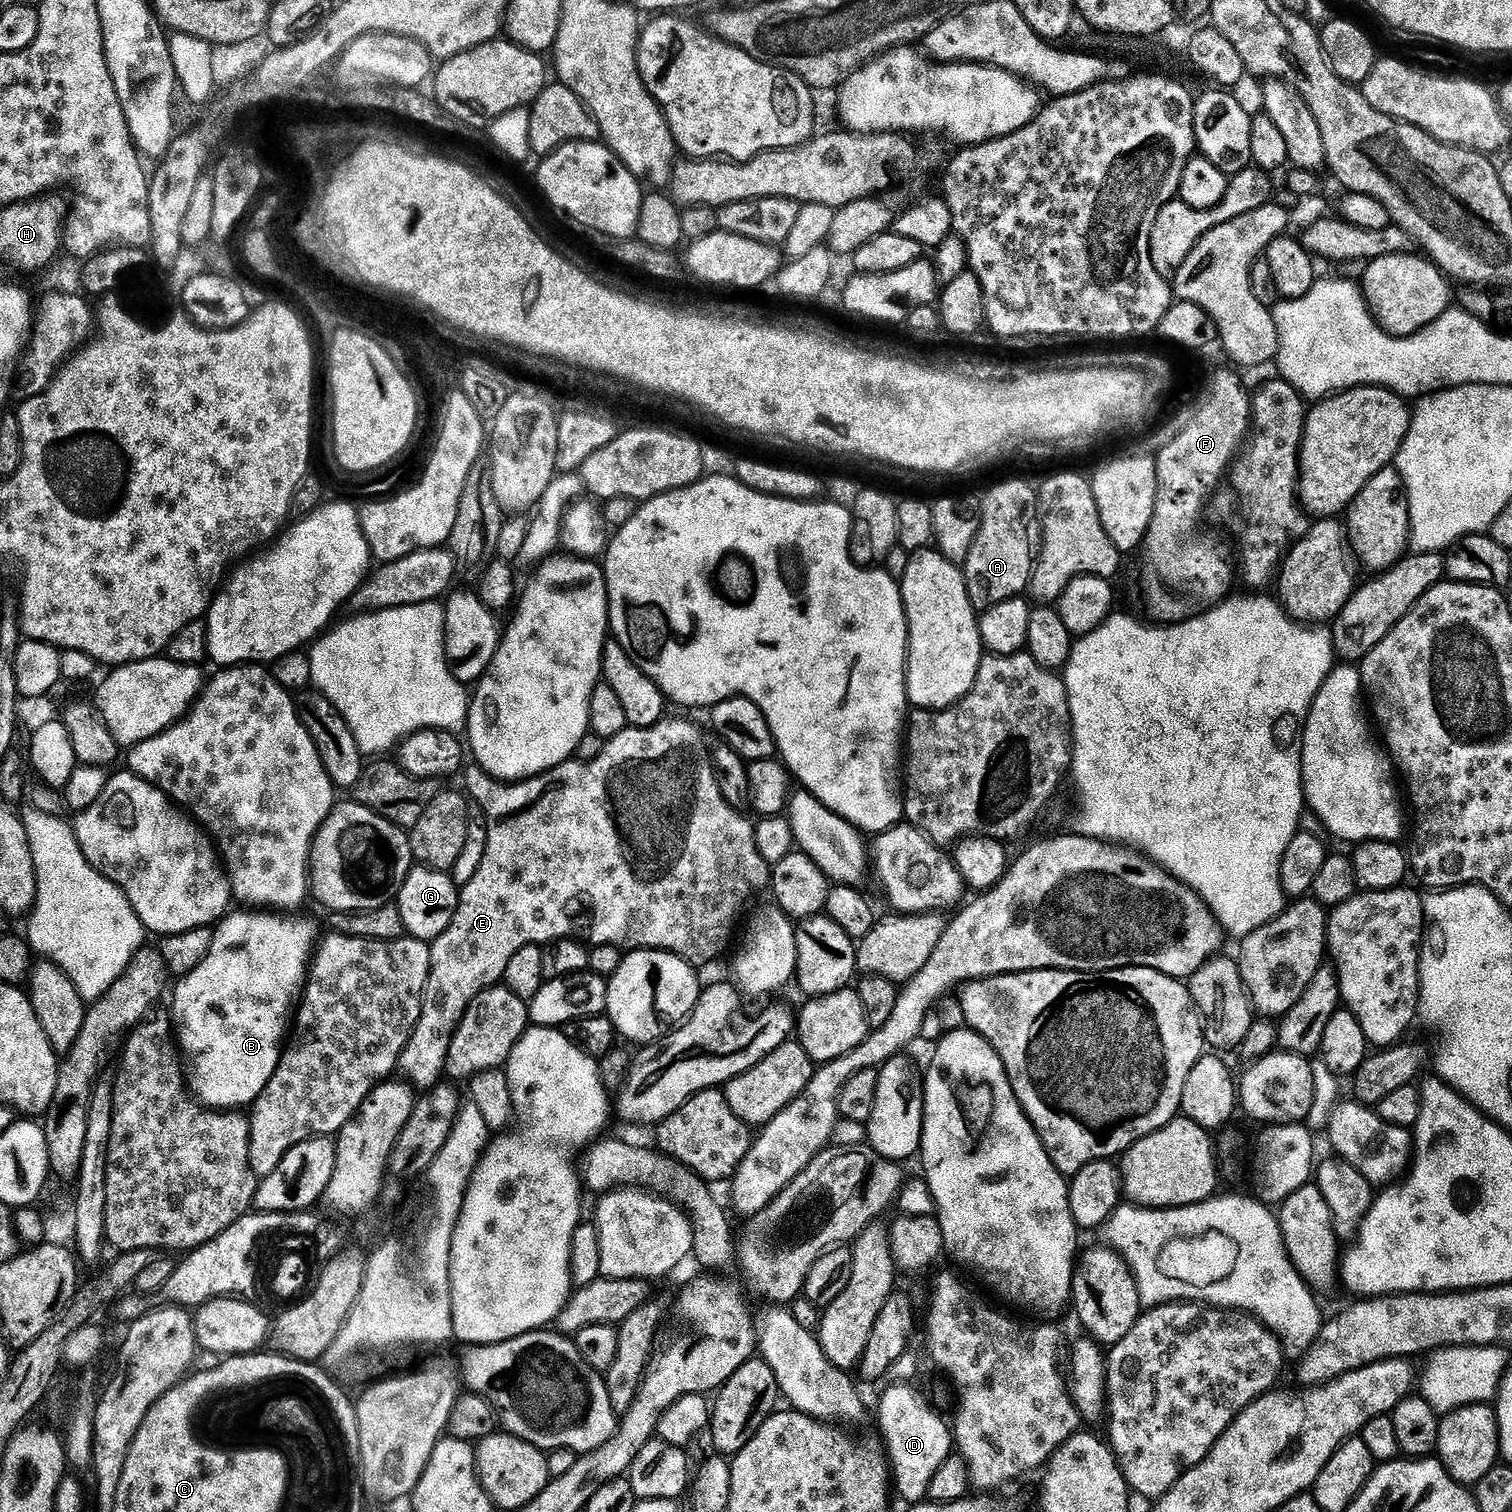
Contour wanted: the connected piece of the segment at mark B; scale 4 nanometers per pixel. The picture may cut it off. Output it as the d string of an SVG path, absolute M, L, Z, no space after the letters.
M262 910L240 911L244 912L234 913L235 911L233 911L215 925L210 954L206 954L206 962L202 962L202 966L198 966L198 970L194 970L189 976L177 979L175 981L176 993L172 996L170 1019L174 1025L174 1039L181 1053L186 1057L186 1084L191 1095L208 1110L240 1110L245 1106L251 1106L255 1104L262 1094L262 1090L270 1082L280 1061L282 1049L285 1047L286 1037L290 1032L290 1021L293 1019L294 1009L301 999L302 989L308 978L310 961L314 955L314 945L318 940L315 926L308 922L290 920L282 917L285 915L271 914Z

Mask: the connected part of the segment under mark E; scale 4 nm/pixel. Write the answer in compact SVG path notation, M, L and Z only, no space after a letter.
M665 718L659 724L655 724L653 728L633 728L628 727L622 730L622 734L618 734L614 739L607 741L603 745L604 749L593 758L589 764L583 764L580 758L567 760L564 764L559 764L556 768L550 769L548 772L542 773L541 776L532 776L529 780L521 780L519 782L505 782L503 780L495 780L491 774L485 772L479 766L468 766L463 769L462 777L464 776L463 791L478 806L482 806L482 810L486 814L486 822L488 823L488 841L486 842L486 855L482 858L482 866L478 866L478 874L474 874L474 878L470 878L470 882L466 882L466 886L460 889L460 901L458 902L458 910L454 914L454 922L450 922L450 926L438 939L431 941L430 947L432 950L432 969L428 975L426 982L426 990L424 991L424 1001L422 1002L422 1014L418 1018L418 1026L410 1034L410 1042L406 1042L406 1050L402 1050L400 1062L398 1065L399 1071L402 1073L417 1089L427 1090L435 1088L437 1084L445 1079L444 1067L448 1061L450 1054L450 1042L452 1034L456 1031L456 1027L462 1022L462 1018L466 1014L468 1007L474 1002L474 998L478 998L478 994L482 994L488 988L495 988L501 983L506 974L506 962L510 962L510 958L514 958L514 954L518 954L518 950L522 950L522 946L527 944L545 945L552 943L553 940L574 939L581 942L587 942L589 945L595 946L598 944L609 944L610 946L618 946L621 950L655 950L657 952L672 952L676 956L687 960L693 966L701 966L700 964L708 964L711 960L716 960L728 948L728 939L732 936L732 919L739 914L744 908L744 903L751 898L755 892L760 892L769 887L772 879L771 867L762 858L762 854L758 854L758 846L756 845L756 830L753 821L747 820L744 817L743 811L732 808L726 802L726 798L722 798L722 790L718 790L718 778L716 777L716 769L712 767L712 757L710 755L709 745L704 745L704 736L691 724L688 720L671 720Z

